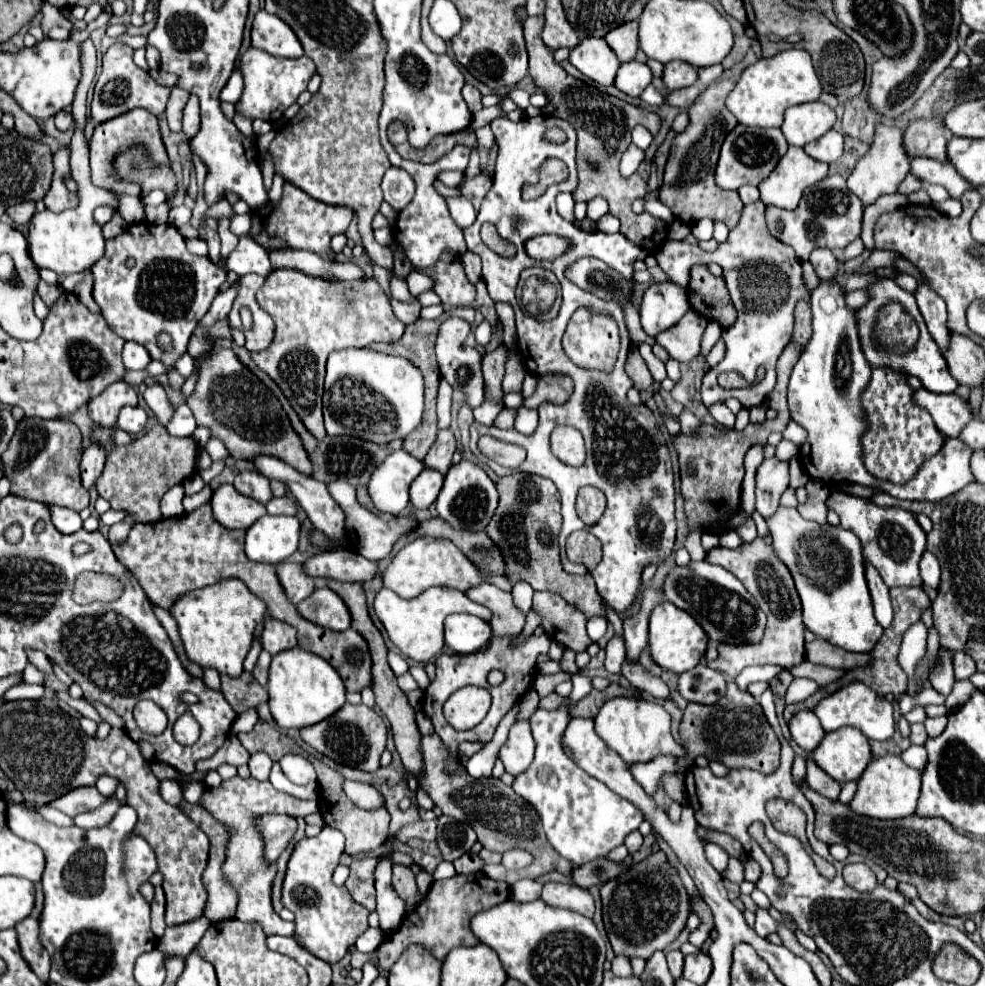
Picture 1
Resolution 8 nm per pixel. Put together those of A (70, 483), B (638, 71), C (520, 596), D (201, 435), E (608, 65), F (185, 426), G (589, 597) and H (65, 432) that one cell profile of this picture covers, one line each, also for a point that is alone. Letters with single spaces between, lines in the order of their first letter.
A H
B
C
D
E
F
G

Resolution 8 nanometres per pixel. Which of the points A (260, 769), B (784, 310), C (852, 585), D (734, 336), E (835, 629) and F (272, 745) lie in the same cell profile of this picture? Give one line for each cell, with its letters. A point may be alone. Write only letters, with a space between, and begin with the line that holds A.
A
B D
C E
F

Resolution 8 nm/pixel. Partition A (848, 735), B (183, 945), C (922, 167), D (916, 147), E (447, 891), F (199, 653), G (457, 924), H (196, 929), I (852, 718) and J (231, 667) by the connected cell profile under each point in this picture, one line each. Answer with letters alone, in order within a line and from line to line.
A
B H
C
D
E G
F J
I

